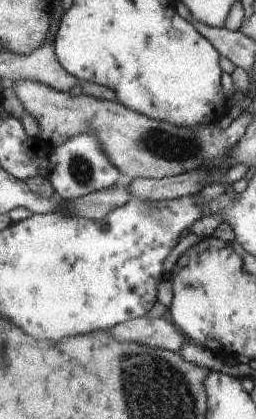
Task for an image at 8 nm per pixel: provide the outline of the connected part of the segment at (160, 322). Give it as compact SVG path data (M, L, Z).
M147 316L127 320L111 328L109 335L119 341L131 341L131 343L141 343L150 348L177 352L179 348L189 342L187 337L178 330L178 327L170 320L161 318L148 319Z

